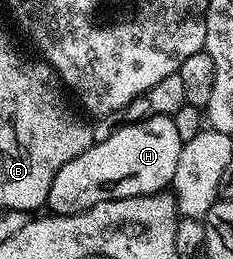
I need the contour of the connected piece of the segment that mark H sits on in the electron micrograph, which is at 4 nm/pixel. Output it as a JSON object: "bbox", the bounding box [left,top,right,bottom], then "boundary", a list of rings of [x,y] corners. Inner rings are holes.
{"bbox":[47,114,181,214],"boundary":[[[154,114],[143,122],[124,126],[110,140],[93,142],[82,156],[74,156],[74,160],[58,168],[58,176],[50,184],[47,209],[52,214],[81,214],[91,206],[110,200],[167,191],[172,185],[174,168],[178,168],[181,145],[171,116]]]}

